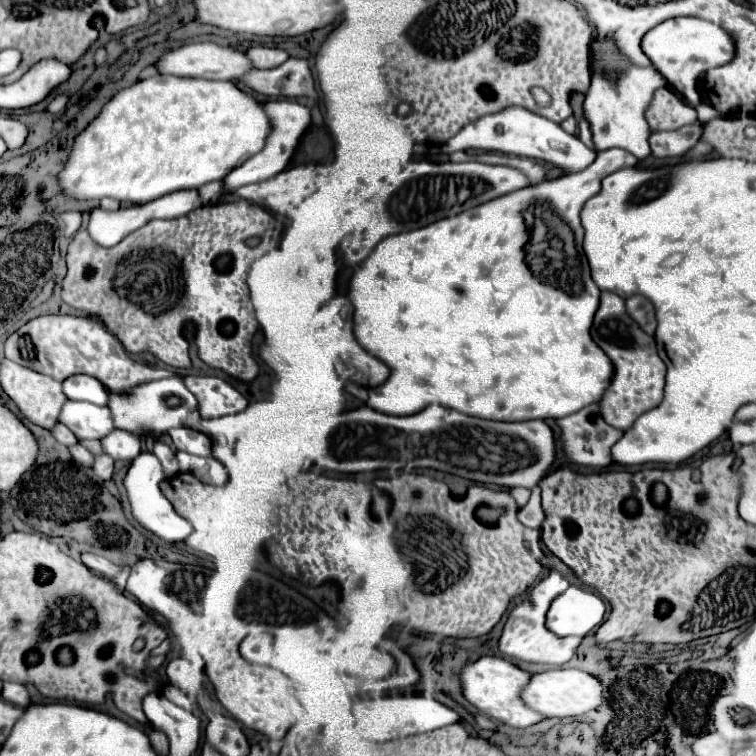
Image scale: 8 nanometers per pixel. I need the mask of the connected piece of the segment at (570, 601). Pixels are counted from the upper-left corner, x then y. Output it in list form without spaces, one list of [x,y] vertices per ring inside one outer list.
[[[569,586],[547,612],[547,626],[559,636],[587,636],[603,624],[603,600],[585,588]]]

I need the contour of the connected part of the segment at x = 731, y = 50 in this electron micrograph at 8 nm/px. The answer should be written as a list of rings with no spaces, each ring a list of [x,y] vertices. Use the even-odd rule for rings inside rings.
[[[679,16],[665,20],[653,30],[649,30],[643,38],[643,52],[651,58],[653,66],[667,78],[667,82],[673,84],[673,88],[681,92],[689,104],[697,106],[701,104],[701,96],[697,90],[699,78],[705,76],[707,70],[723,66],[735,58],[735,40],[725,28],[709,20]]]

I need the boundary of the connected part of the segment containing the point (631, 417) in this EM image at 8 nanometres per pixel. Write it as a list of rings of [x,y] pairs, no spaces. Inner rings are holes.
[[[601,292],[601,306],[595,314],[591,336],[615,366],[611,386],[601,398],[601,414],[607,424],[625,432],[643,412],[661,404],[667,372],[665,362],[657,354],[655,338],[641,330],[641,326],[627,314],[625,300],[613,292]]]

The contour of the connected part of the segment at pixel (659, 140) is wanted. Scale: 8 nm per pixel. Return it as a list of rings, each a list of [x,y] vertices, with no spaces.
[[[695,122],[689,126],[683,126],[675,132],[651,132],[649,144],[655,158],[671,158],[681,156],[689,148],[693,148],[703,134],[703,124]]]

